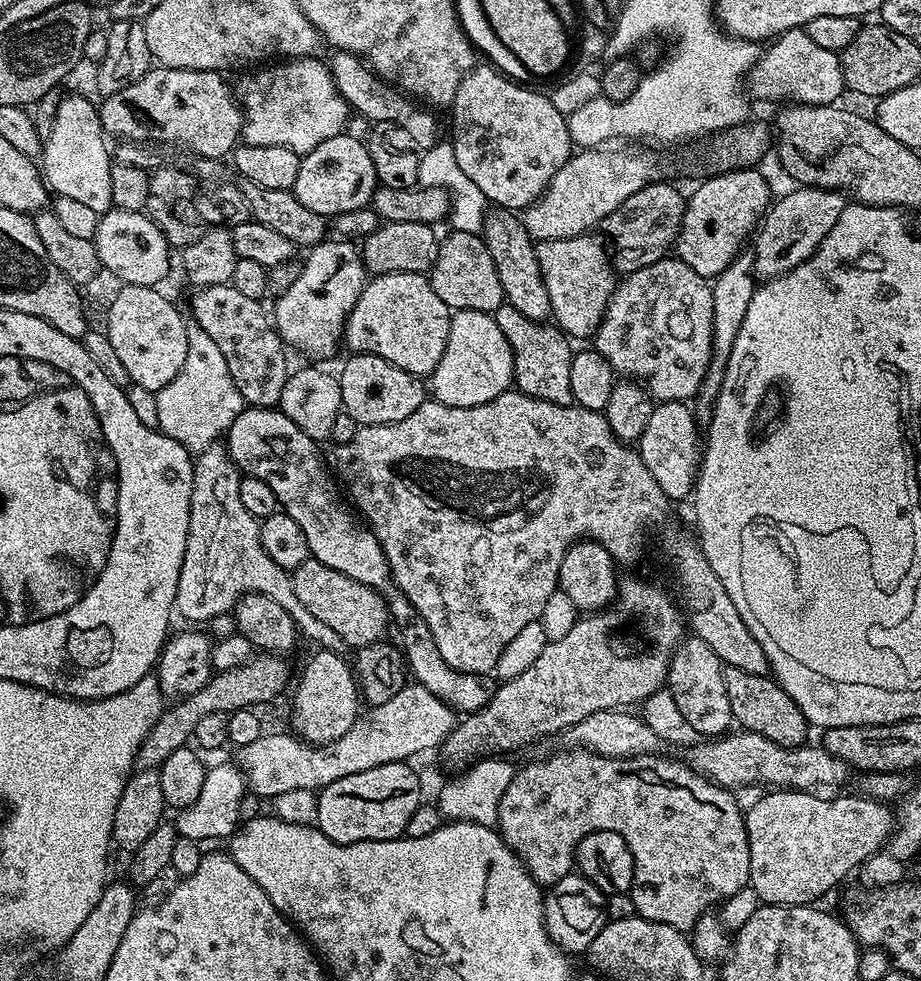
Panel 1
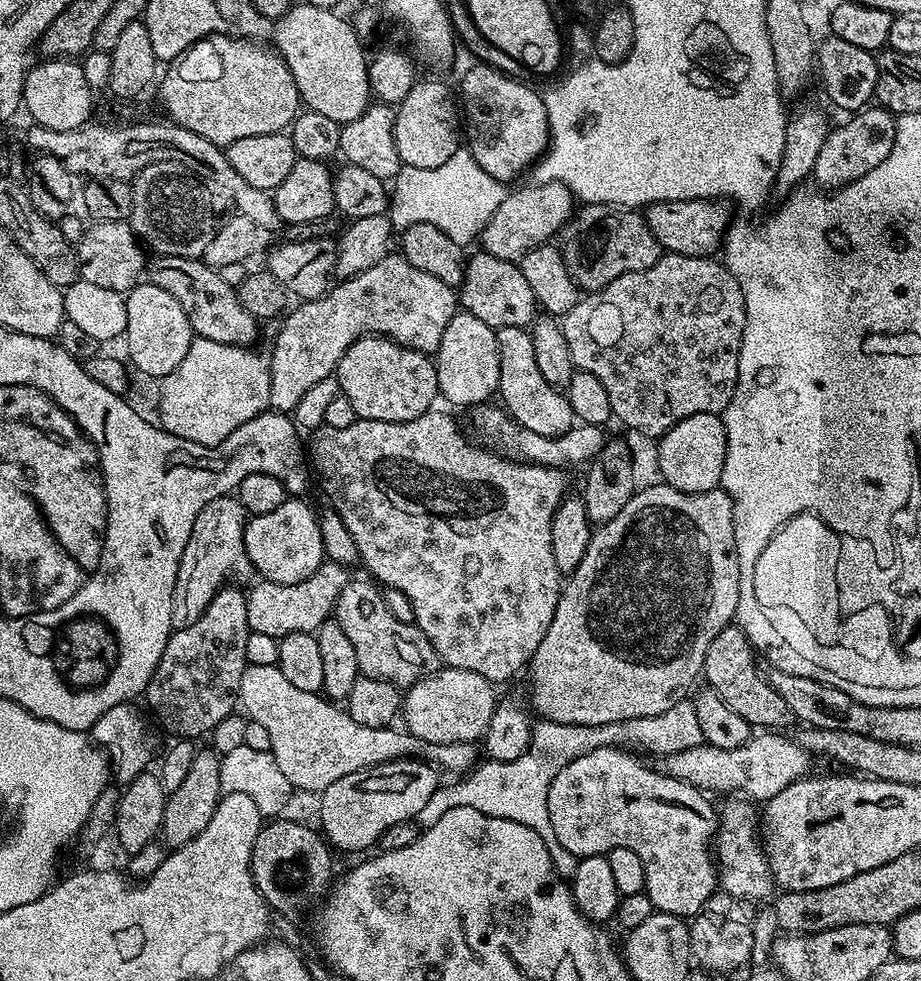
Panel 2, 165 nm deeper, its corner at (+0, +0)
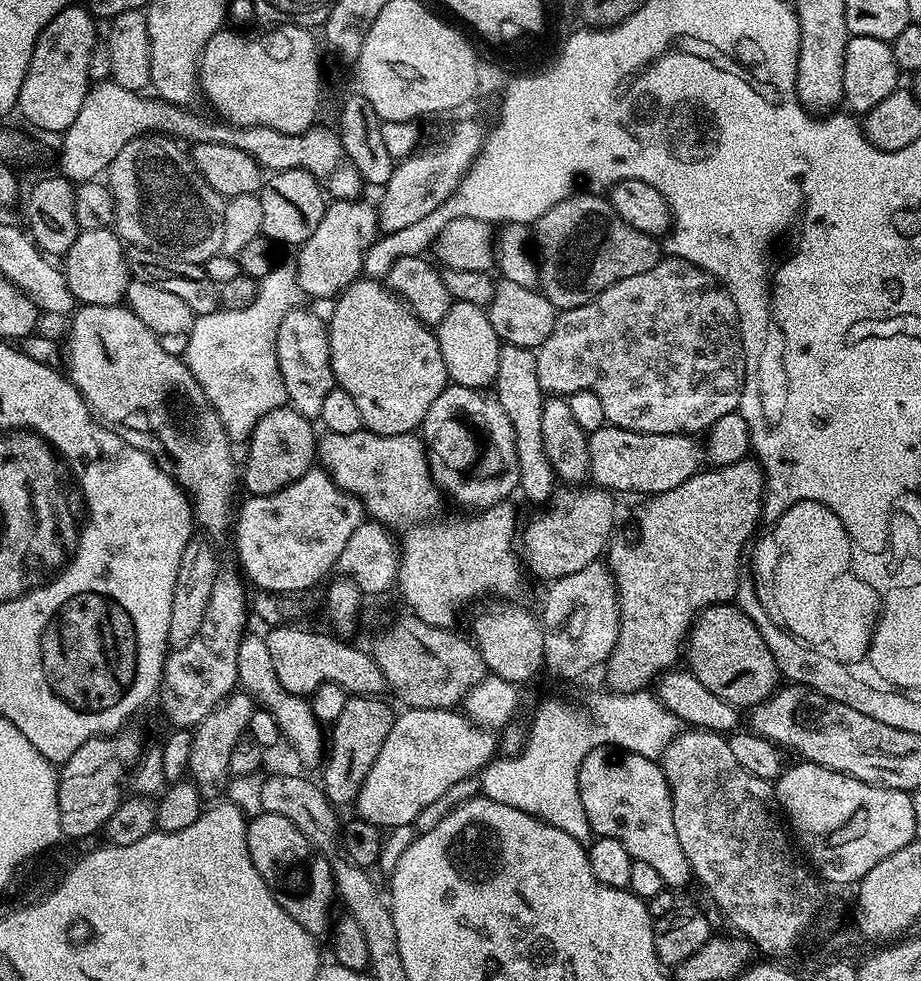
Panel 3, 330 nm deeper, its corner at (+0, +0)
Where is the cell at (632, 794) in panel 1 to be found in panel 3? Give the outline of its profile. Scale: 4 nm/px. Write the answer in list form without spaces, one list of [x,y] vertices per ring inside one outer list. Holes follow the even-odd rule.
[[[611,746],[595,748],[586,754],[578,774],[580,787],[580,808],[586,810],[593,833],[597,837],[614,838],[626,846],[633,860],[646,862],[662,874],[665,885],[672,890],[680,890],[687,880],[693,879],[692,867],[688,865],[686,854],[682,854],[682,845],[678,842],[678,833],[674,831],[674,810],[670,786],[664,777],[664,769],[657,761],[642,758],[640,752],[625,752]]]

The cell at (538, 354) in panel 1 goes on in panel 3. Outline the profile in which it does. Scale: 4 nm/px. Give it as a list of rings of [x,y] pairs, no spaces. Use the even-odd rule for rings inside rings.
[[[501,343],[498,374],[494,381],[494,395],[502,402],[510,426],[514,426],[518,450],[519,491],[534,504],[547,505],[558,488],[556,471],[546,456],[546,442],[542,442],[542,410],[546,393],[538,386],[538,366],[533,349]]]

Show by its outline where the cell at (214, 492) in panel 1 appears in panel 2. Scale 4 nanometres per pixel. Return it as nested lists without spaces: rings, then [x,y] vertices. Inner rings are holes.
[[[221,494],[214,498],[214,502],[207,504],[198,514],[198,518],[194,518],[194,530],[190,530],[186,550],[182,550],[174,582],[170,610],[173,629],[188,627],[199,619],[220,588],[232,580],[231,576],[244,576],[253,571],[244,545],[245,523],[244,508],[232,494]]]

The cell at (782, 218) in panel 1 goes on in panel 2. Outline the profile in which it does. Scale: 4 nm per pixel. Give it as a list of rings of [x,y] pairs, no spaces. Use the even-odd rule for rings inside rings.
[[[868,106],[849,115],[841,128],[833,127],[828,133],[822,150],[818,150],[818,162],[814,162],[811,179],[820,184],[829,184],[835,190],[870,174],[874,166],[882,166],[894,150],[896,141],[896,116],[879,106]]]

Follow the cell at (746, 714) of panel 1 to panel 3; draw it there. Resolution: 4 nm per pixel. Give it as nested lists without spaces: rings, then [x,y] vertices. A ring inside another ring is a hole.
[[[735,603],[711,604],[697,615],[695,624],[692,625],[691,633],[686,641],[687,667],[710,690],[710,694],[718,694],[722,702],[733,704],[738,710],[751,710],[766,698],[774,695],[777,688],[781,687],[782,677],[778,666],[774,662],[772,648],[766,646],[761,625],[755,624],[740,608],[735,608]]]

